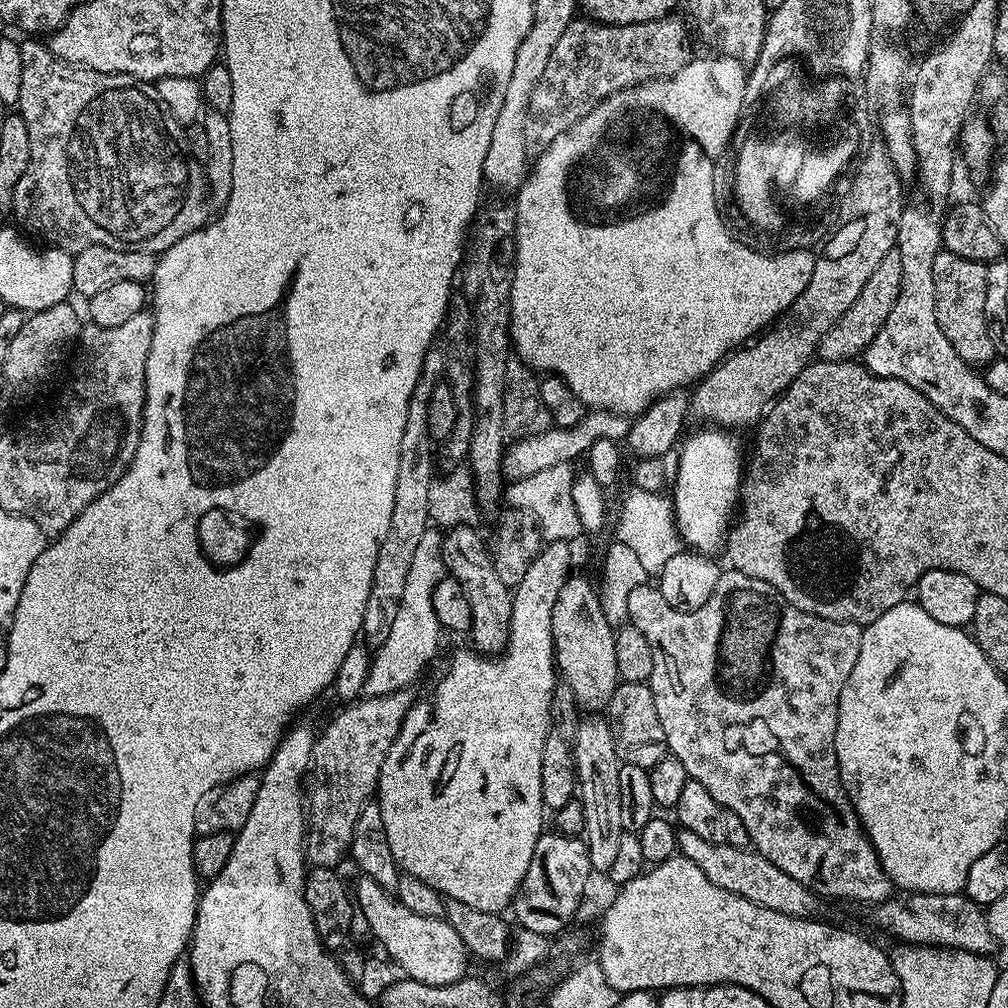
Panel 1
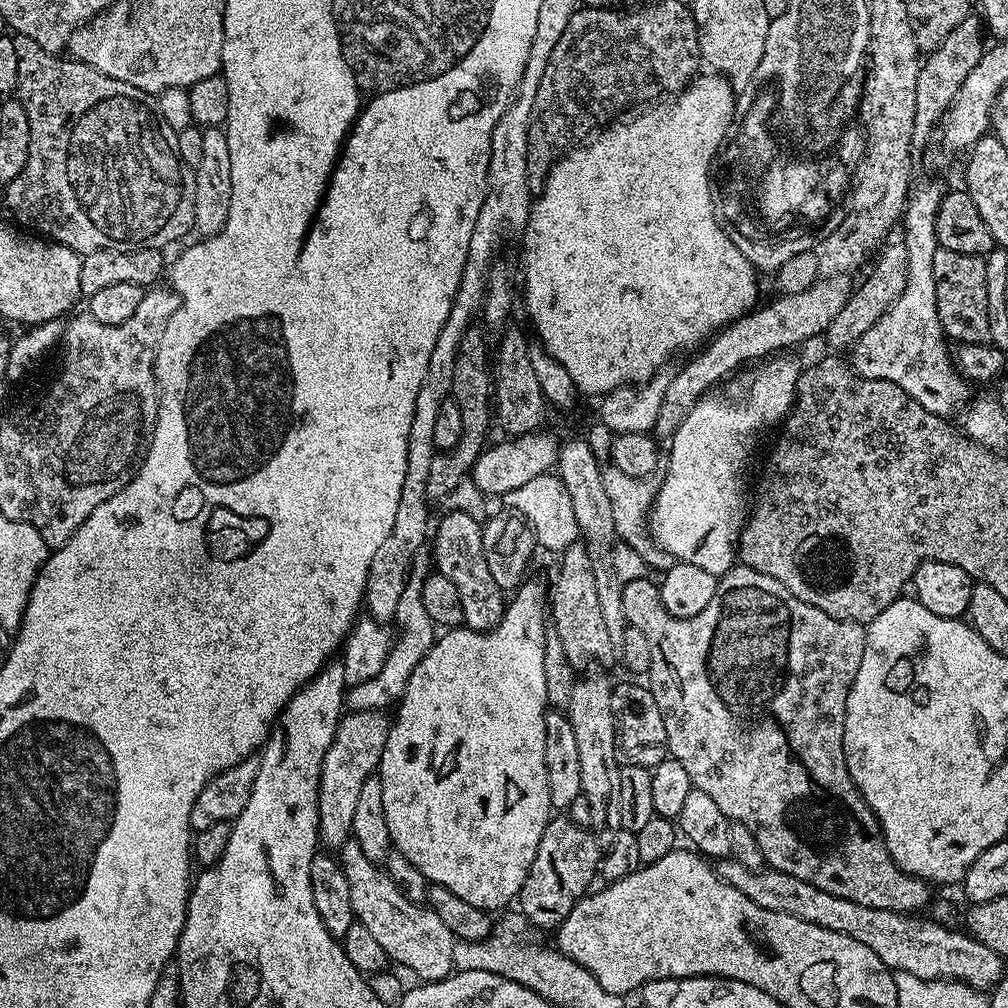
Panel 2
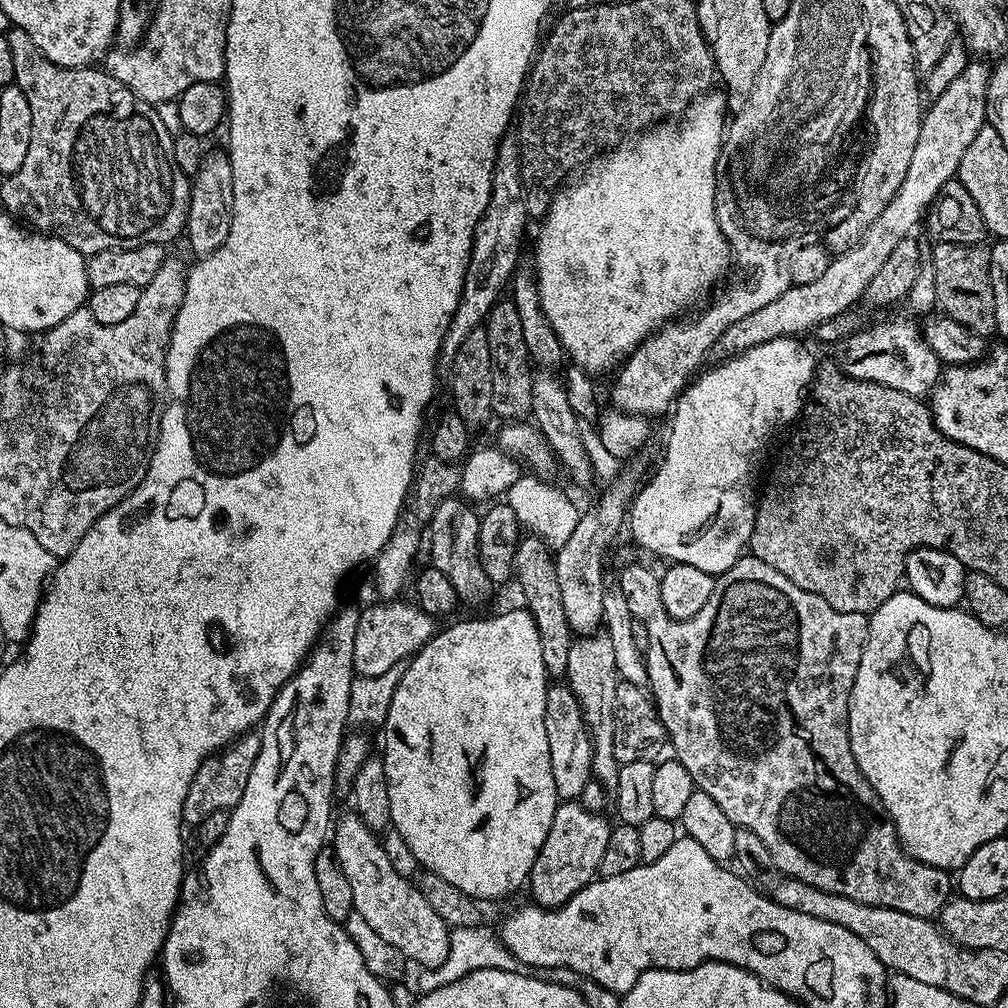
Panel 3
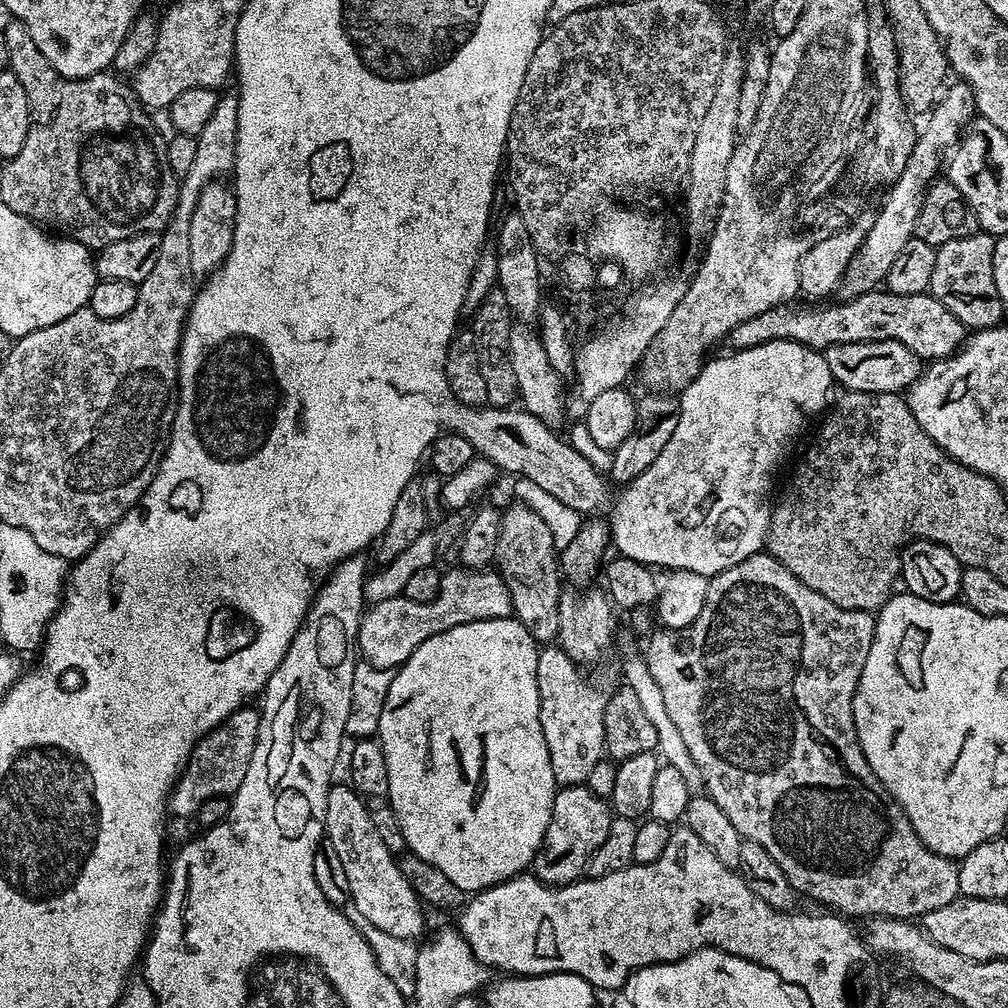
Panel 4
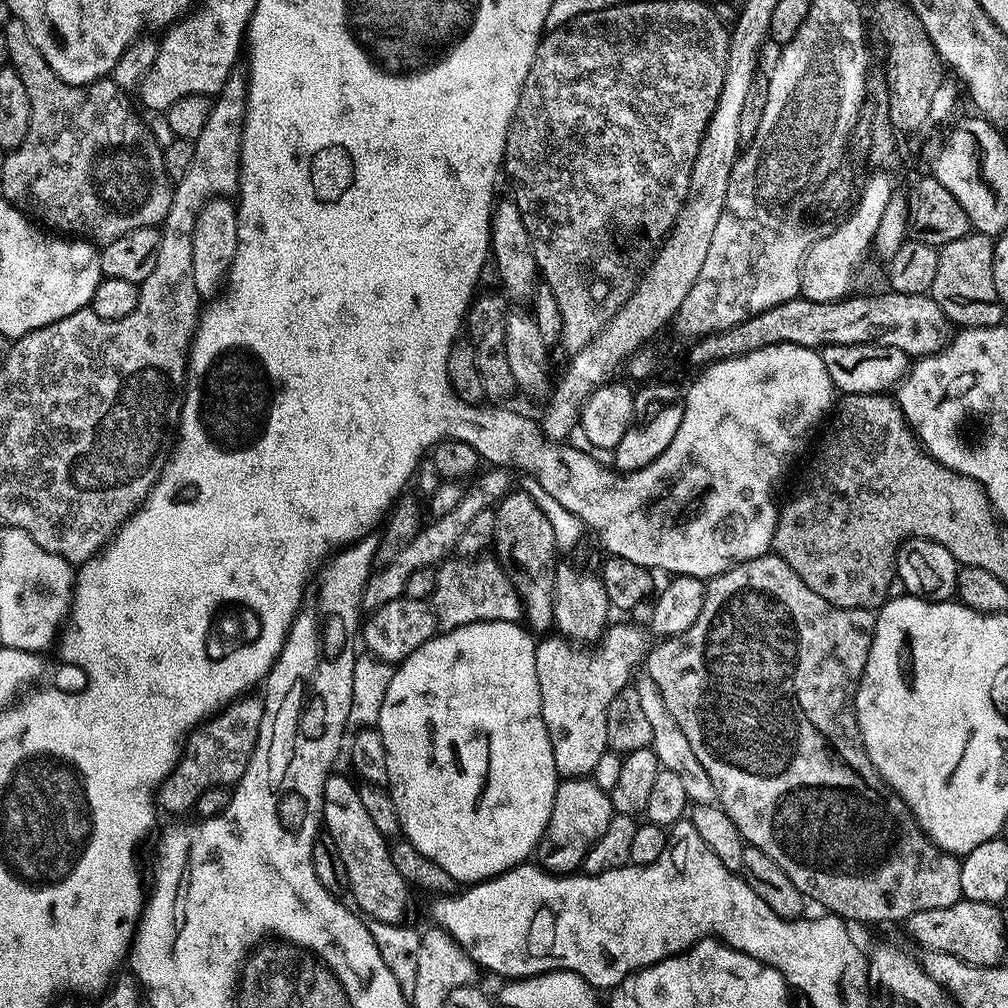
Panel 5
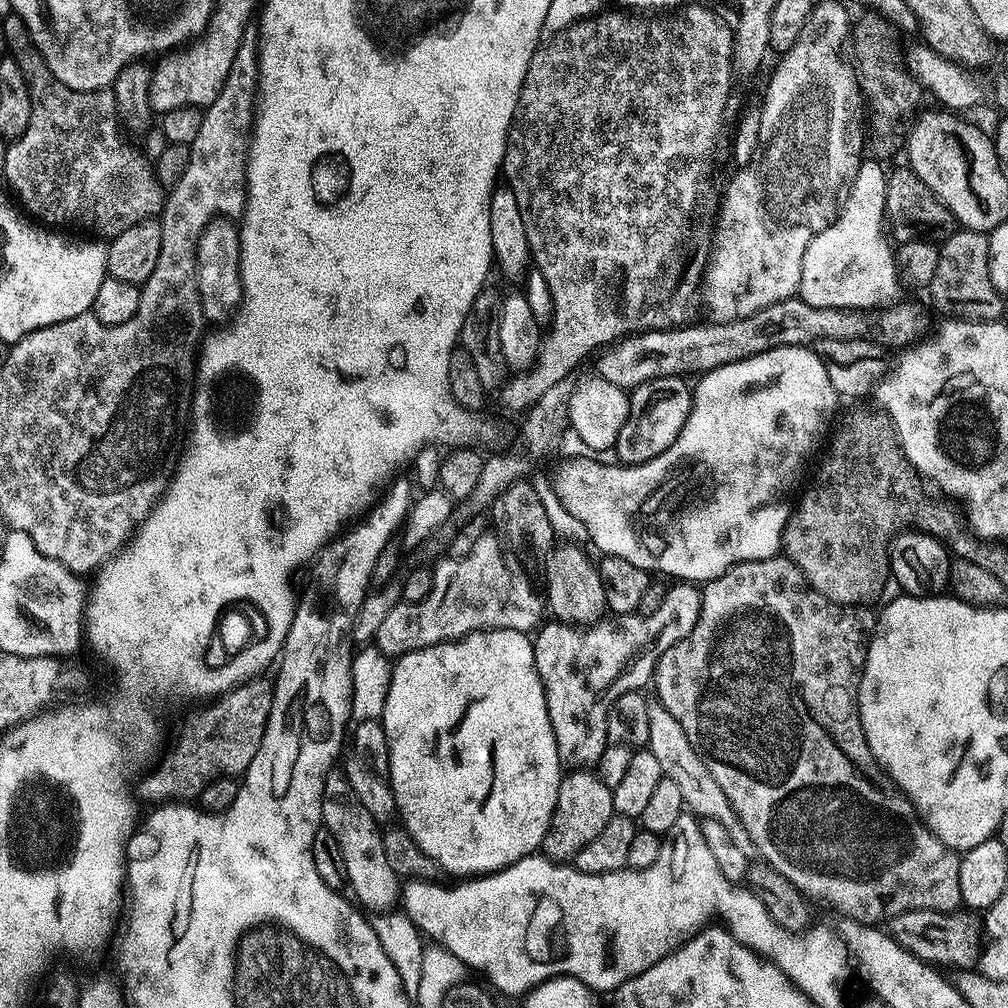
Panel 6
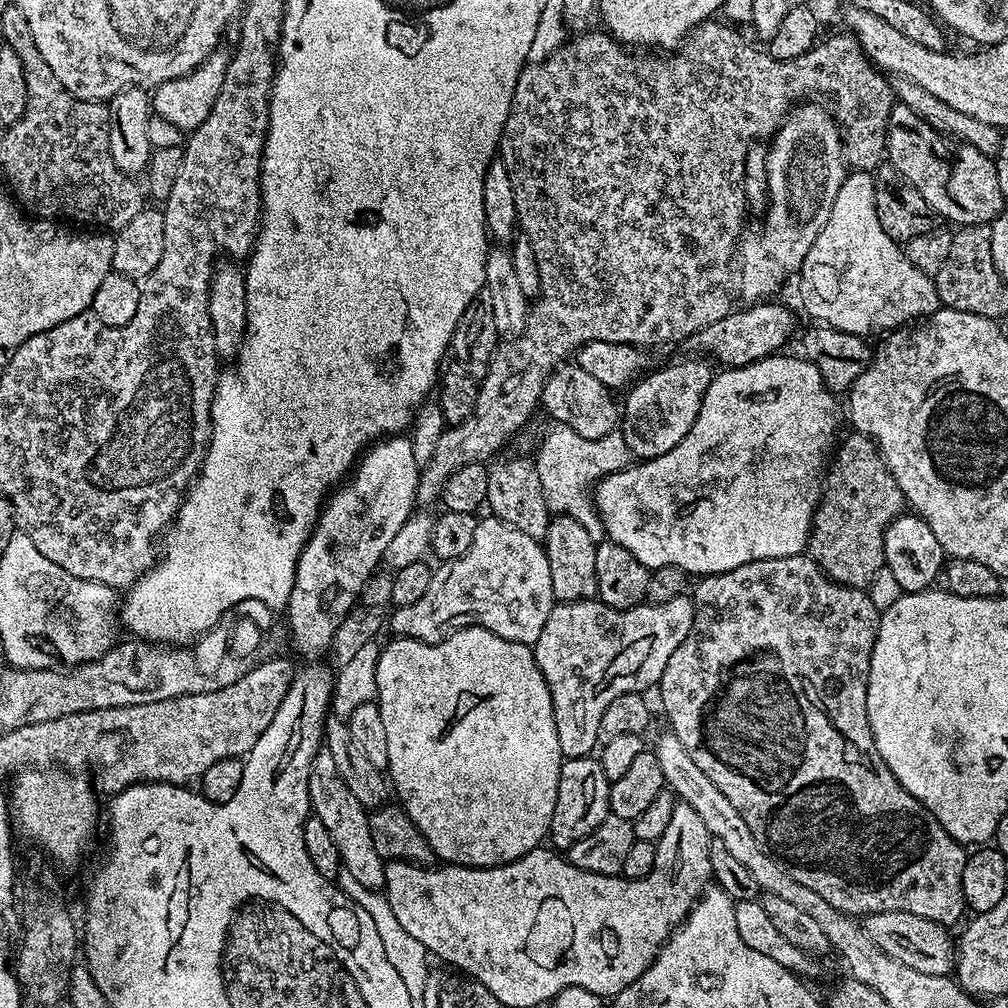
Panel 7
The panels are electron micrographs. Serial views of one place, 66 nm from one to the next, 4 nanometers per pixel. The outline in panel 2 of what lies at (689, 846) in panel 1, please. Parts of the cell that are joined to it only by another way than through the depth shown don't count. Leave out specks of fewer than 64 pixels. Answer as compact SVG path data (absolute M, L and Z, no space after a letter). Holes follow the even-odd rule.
M731 858L721 859L715 865L715 870L727 884L734 886L734 890L742 890L742 894L746 894L750 902L778 914L802 918L802 922L814 922L814 926L846 934L846 938L854 938L854 942L870 946L870 950L874 950L874 954L882 958L887 968L896 972L914 974L923 980L961 980L963 984L981 990L995 988L1001 976L1005 975L1005 957L990 950L990 946L978 942L975 936L963 931L955 932L955 927L926 918L918 920L919 917L903 912L862 906L858 902L826 894L826 890L818 890L818 886L810 886L810 882L794 878L794 874L748 869Z

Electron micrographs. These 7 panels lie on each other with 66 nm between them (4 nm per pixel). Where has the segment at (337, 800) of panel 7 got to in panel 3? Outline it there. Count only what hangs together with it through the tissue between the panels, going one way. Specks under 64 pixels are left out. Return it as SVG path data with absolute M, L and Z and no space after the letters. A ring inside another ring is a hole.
M355 811L337 819L330 836L330 846L336 851L342 874L350 882L350 891L354 893L354 911L366 918L367 924L390 942L394 950L404 955L405 961L420 964L421 969L436 969L444 962L447 948L450 946L449 927L434 909L422 898L419 888L409 877L398 874L386 858L381 837L371 832Z

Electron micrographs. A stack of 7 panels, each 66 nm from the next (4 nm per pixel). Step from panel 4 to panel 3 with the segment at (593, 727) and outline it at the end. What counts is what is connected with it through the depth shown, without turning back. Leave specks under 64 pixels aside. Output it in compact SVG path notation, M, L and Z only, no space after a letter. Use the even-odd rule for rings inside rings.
M556 682L548 689L546 698L546 714L542 718L546 726L546 746L548 747L548 772L554 774L556 795L561 801L579 800L586 782L594 779L592 775L592 737L588 734L588 727L584 724L584 715L580 703L574 698L572 689L567 683Z

